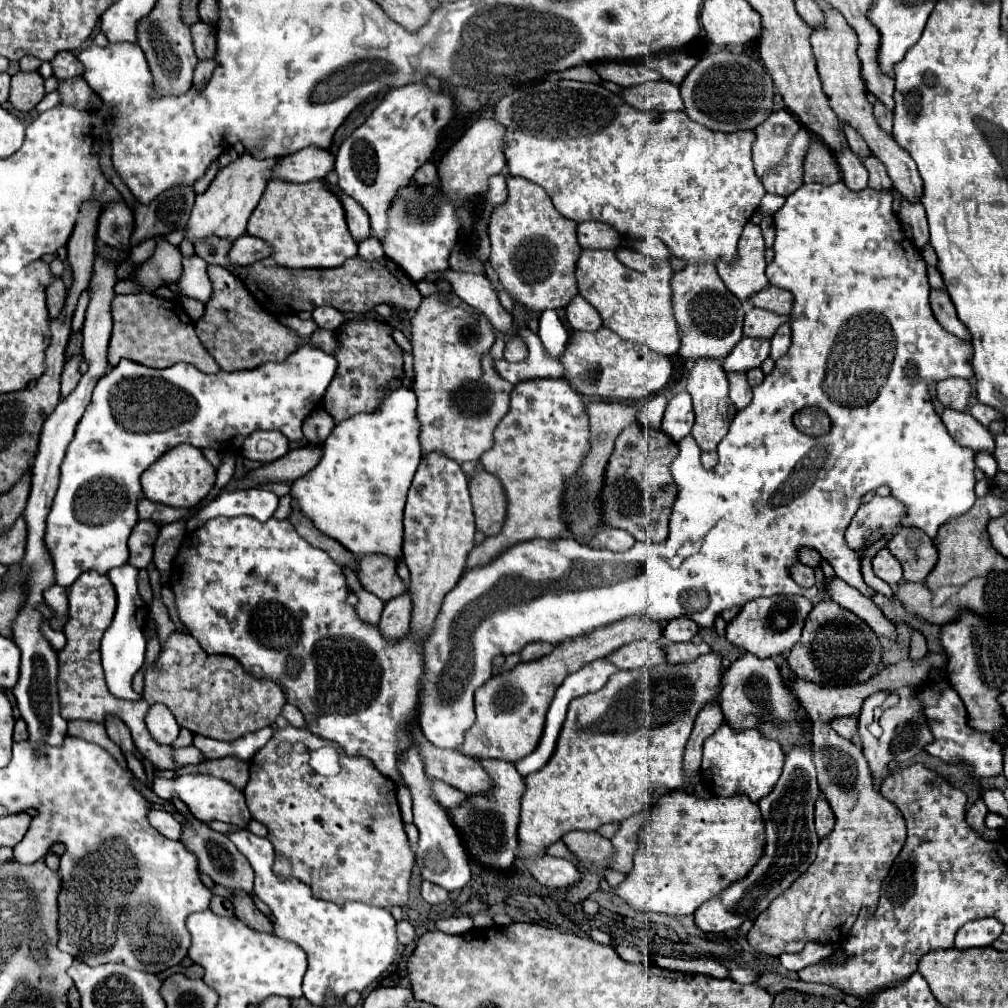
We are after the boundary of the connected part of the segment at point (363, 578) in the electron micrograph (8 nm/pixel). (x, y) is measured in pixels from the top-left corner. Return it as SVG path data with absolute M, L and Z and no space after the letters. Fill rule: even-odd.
M366 554L358 560L358 580L364 590L376 594L388 602L406 590L404 582L396 574L396 560L384 554Z

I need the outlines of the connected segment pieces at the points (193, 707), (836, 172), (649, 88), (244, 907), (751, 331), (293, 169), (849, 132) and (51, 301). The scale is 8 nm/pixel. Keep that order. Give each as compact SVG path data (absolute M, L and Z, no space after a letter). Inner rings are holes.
M180 630L170 634L154 664L144 670L142 698L148 704L164 704L176 716L180 728L224 742L274 724L286 704L276 682L250 676L232 656L206 654L194 636Z
M820 140L812 142L804 162L804 182L818 182L830 186L840 182L840 178L840 168L832 150L828 150L828 146L824 146Z
M658 80L658 82L646 82L640 86L624 88L622 98L640 110L682 110L682 98L676 84Z
M234 890L232 904L236 918L240 918L246 926L252 926L260 932L272 932L272 922L254 906L250 894L246 894L244 890Z
M752 306L752 308L748 308L746 318L744 318L744 336L772 338L776 328L788 320L790 320L788 316L778 316L774 312Z
M304 148L296 154L284 156L272 168L272 180L304 184L310 180L322 180L334 168L334 156L322 148Z
M844 124L844 134L846 134L846 140L848 140L848 146L850 146L850 150L856 154L856 156L860 156L860 158L866 158L868 154L870 154L870 148L866 146L866 142L864 142L864 138L850 126L850 124Z
M56 276L46 288L46 304L48 304L48 312L52 318L60 316L64 300L66 300L66 286L64 286L62 278Z

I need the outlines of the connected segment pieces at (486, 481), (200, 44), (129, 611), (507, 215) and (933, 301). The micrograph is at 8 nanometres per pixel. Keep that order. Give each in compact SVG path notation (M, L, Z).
M486 470L470 478L470 496L474 506L476 528L484 536L500 534L506 518L506 496L502 484Z
M196 22L190 26L192 30L192 40L194 40L194 50L198 58L212 58L216 52L216 34L210 24Z
M124 564L120 568L112 568L108 572L110 582L114 584L117 595L116 614L114 620L110 624L110 628L106 630L104 638L102 638L102 666L104 666L104 674L106 674L106 684L108 690L114 692L116 698L124 698L124 700L138 700L136 692L132 690L132 678L134 674L142 668L144 664L144 652L146 652L146 640L144 640L144 632L142 632L142 624L146 623L149 615L148 605L138 594L138 586L136 586L136 578L138 578L138 570L130 564Z
M510 176L508 202L492 212L488 234L492 242L490 266L494 268L500 286L514 302L522 304L526 310L544 312L566 308L570 300L578 296L574 268L582 248L576 242L576 222L554 210L544 188L526 178Z
M930 290L930 306L932 306L932 312L936 316L936 320L942 324L944 330L948 330L950 334L958 336L958 338L964 338L964 340L970 340L970 334L968 330L964 330L964 326L960 324L958 316L956 316L956 310L952 306L952 300L950 296L946 294L946 290Z

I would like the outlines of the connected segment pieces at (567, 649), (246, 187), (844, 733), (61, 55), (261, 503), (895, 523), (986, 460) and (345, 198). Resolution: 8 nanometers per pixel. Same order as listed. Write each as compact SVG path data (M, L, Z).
M628 618L628 622L616 622L616 626L596 630L592 638L576 638L576 642L564 642L564 646L556 646L552 654L536 662L520 662L510 672L492 676L486 686L476 690L476 722L466 730L464 742L458 746L458 750L478 760L496 758L512 764L522 760L524 756L536 750L542 736L548 706L566 674L572 674L574 670L586 666L596 658L610 656L620 646L630 644L634 640L644 638L650 642L658 642L660 630L662 626L658 622L636 622L636 618Z
M244 152L240 156L240 162L236 162L236 166L230 166L228 170L220 170L220 174L216 174L212 184L208 186L208 190L196 196L196 204L192 208L190 220L184 226L184 240L196 244L216 236L234 242L240 236L244 236L246 222L268 184L264 182L264 166L272 166L272 162L276 160L272 158L268 162L258 162L248 152Z
M848 716L848 718L838 718L836 722L832 722L832 728L846 740L852 740L858 728L858 718L856 716Z
M58 52L50 60L50 64L52 64L54 76L58 80L68 80L68 78L74 78L74 76L80 76L82 74L82 66L80 66L78 58L72 52Z
M250 488L250 490L220 492L218 498L208 502L187 522L187 530L193 532L216 516L252 516L264 522L272 518L276 508L278 508L278 496L270 490Z
M874 496L870 502L862 504L862 506L858 508L856 516L852 518L852 522L850 522L848 530L846 530L846 542L848 542L848 546L858 552L858 550L864 550L864 548L872 546L874 542L878 542L878 540L882 540L882 538L890 540L890 538L896 534L894 530L900 528L900 522L902 522L904 514L908 514L906 506L904 506L902 502L898 502L894 496L886 496L886 498Z
M980 452L980 454L976 454L976 466L986 474L986 478L994 478L994 474L998 472L998 468L996 468L996 460L990 456L990 454L984 454L984 452Z
M328 184L328 188L338 196L338 200L342 202L344 206L344 212L346 212L346 222L348 222L348 228L350 228L350 234L354 236L356 242L362 242L364 238L368 238L370 234L370 218L366 214L366 210L348 194L344 194L338 186L332 186Z

